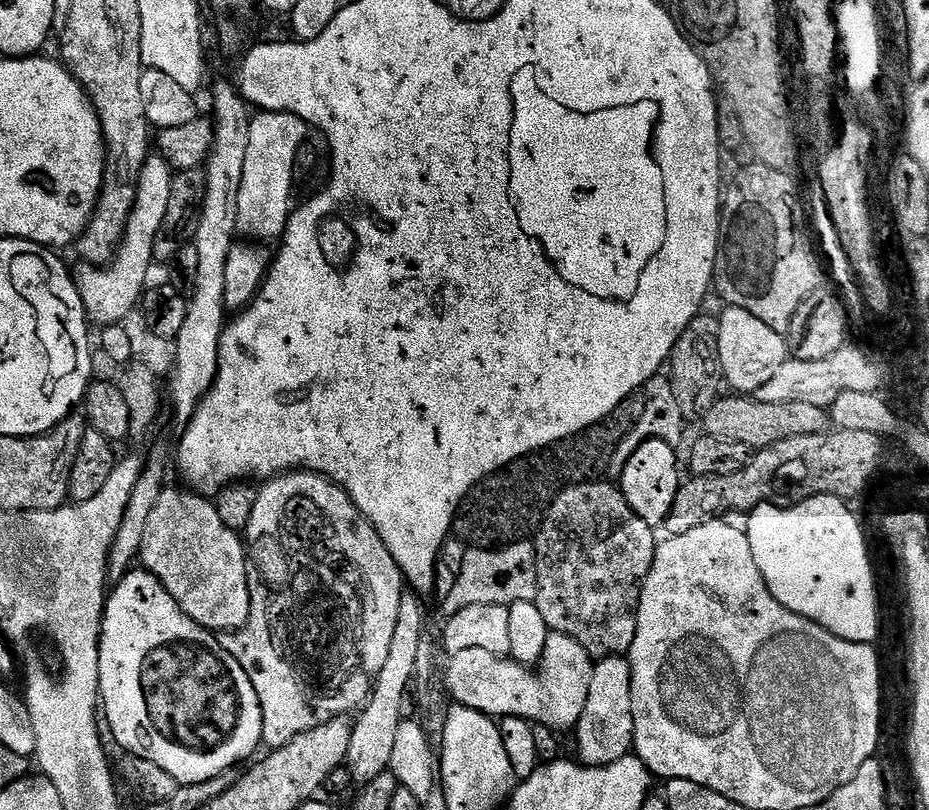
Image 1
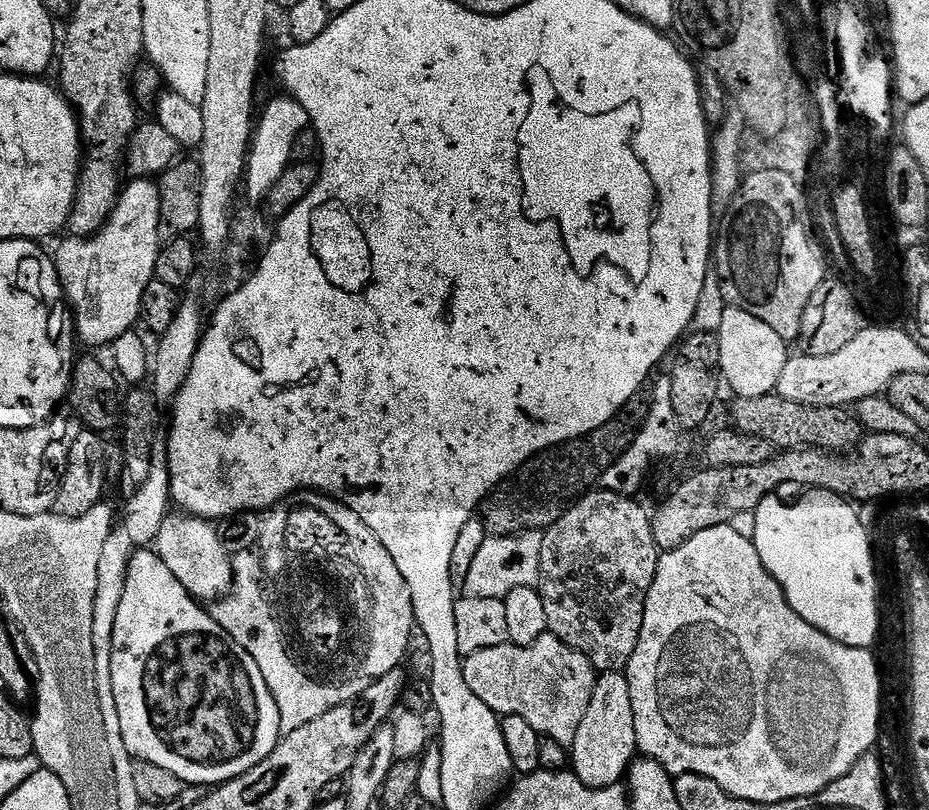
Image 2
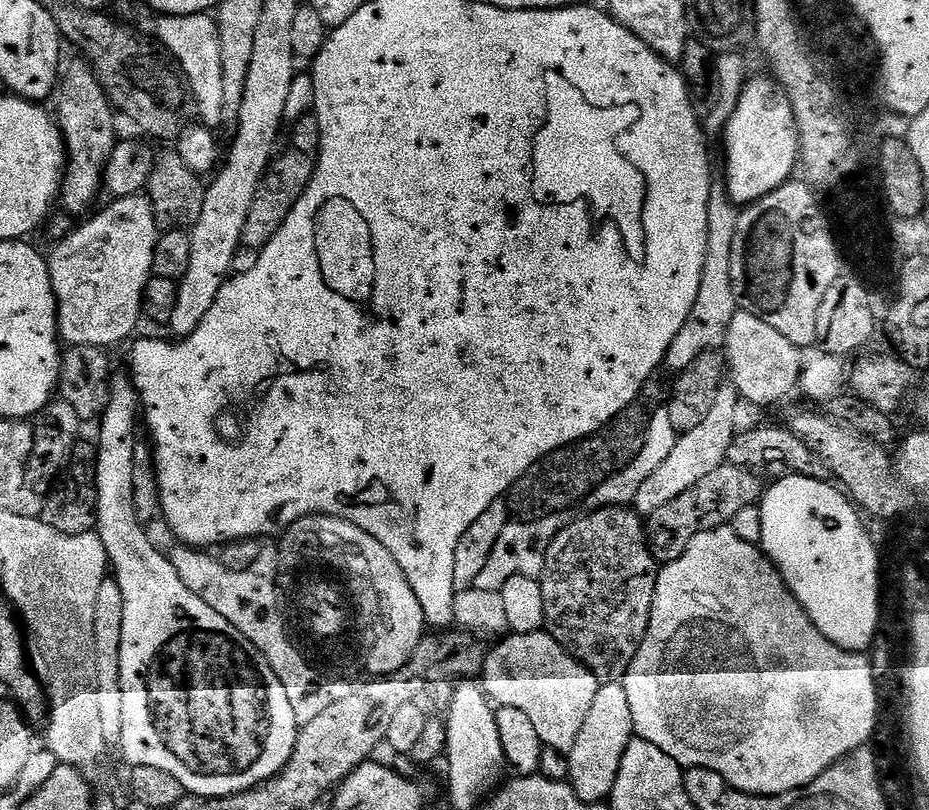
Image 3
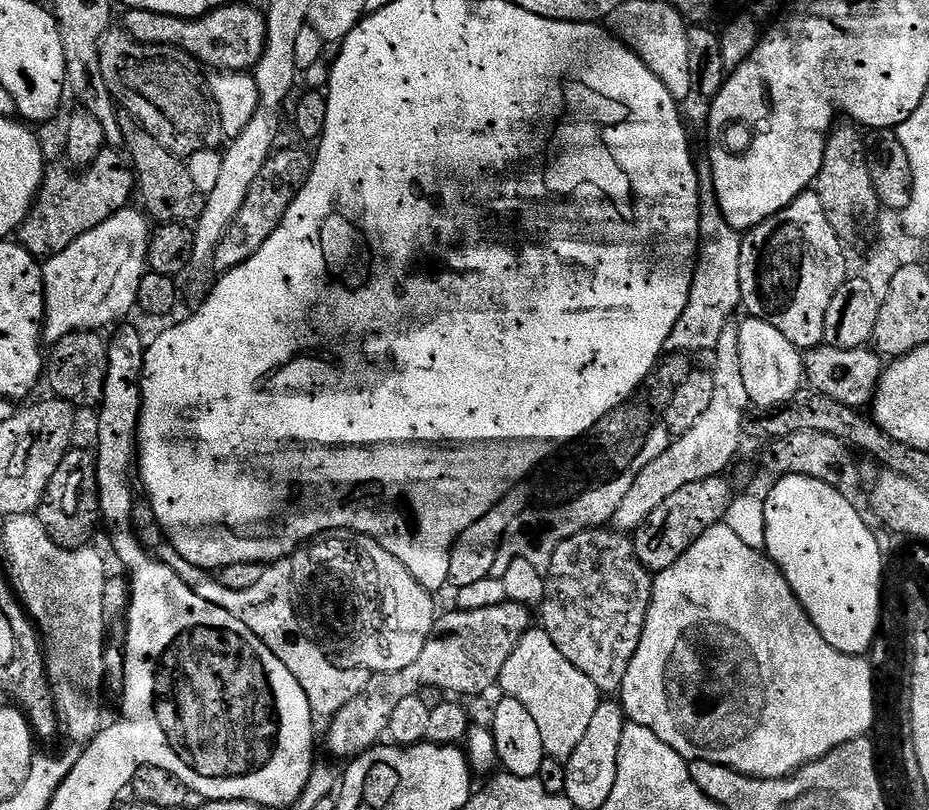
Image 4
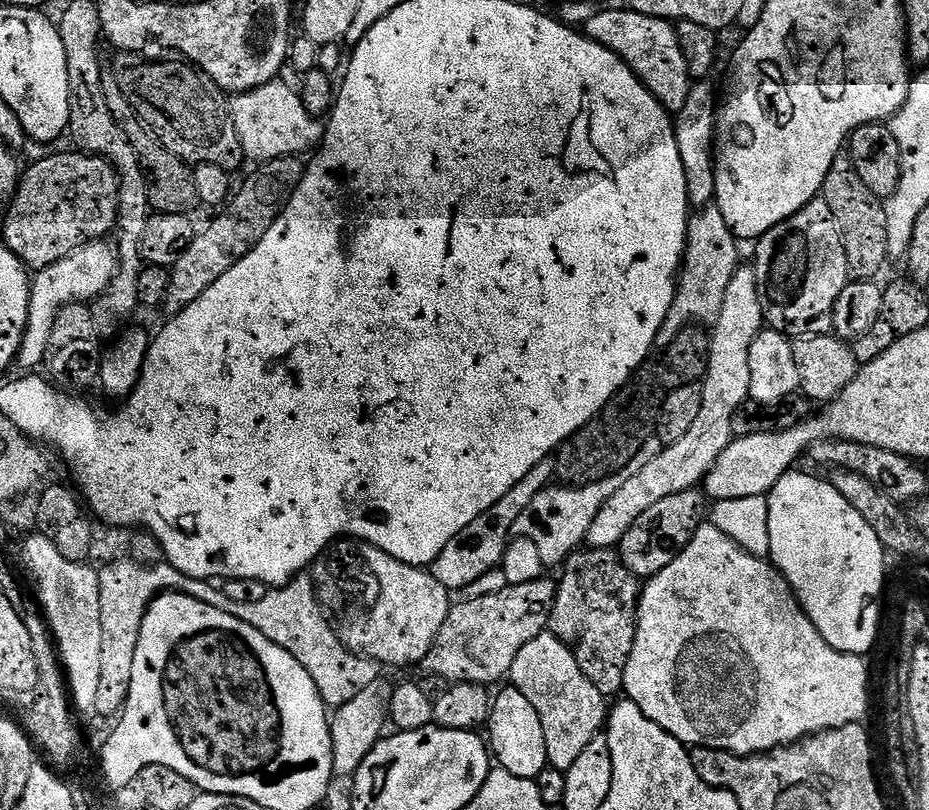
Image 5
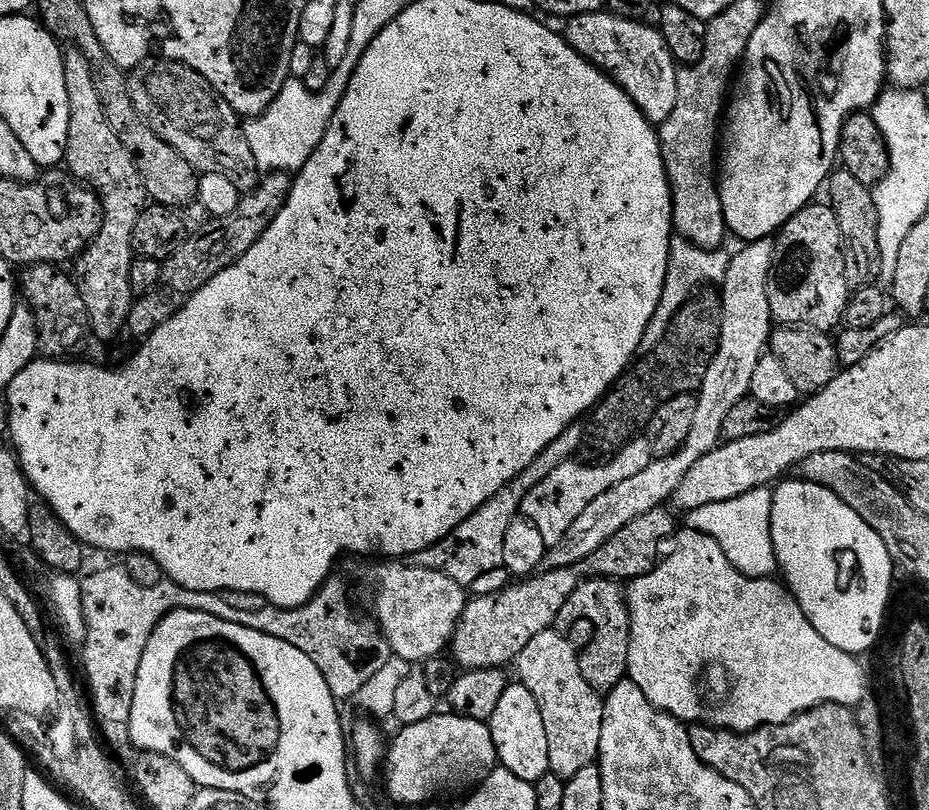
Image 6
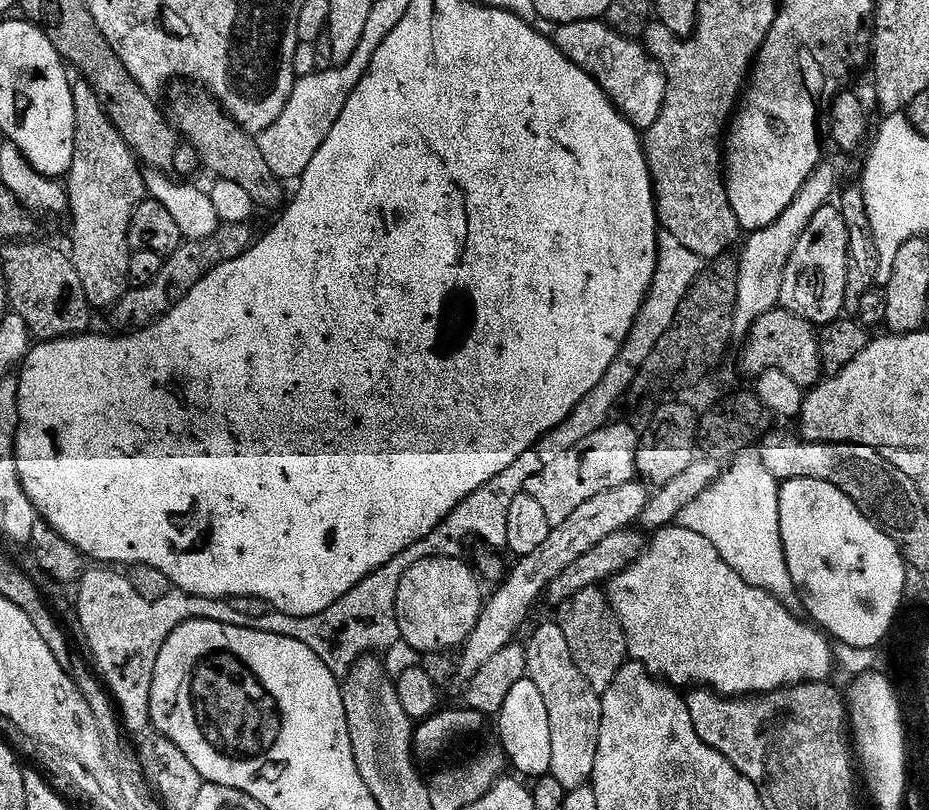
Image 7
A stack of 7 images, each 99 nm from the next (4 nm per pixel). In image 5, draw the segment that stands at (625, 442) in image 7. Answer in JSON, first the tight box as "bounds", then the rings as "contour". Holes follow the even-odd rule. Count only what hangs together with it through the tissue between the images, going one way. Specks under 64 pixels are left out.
{"bounds":[514,442,660,569],"contour":[[[652,442],[652,444],[648,444],[648,450],[642,450],[636,455],[634,462],[630,462],[630,466],[626,466],[626,470],[622,470],[617,476],[611,476],[585,488],[569,488],[567,486],[543,488],[538,494],[538,498],[534,498],[534,502],[530,502],[530,506],[526,510],[522,510],[522,514],[518,514],[518,522],[514,529],[515,535],[525,536],[526,539],[534,542],[545,569],[559,569],[564,561],[587,541],[590,522],[594,522],[594,518],[598,516],[598,510],[602,510],[602,506],[606,506],[608,499],[630,477],[638,474],[638,470],[642,470],[642,466],[646,466],[646,462],[650,462],[652,455],[660,451],[656,442]]]}

